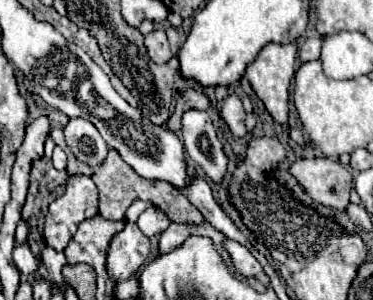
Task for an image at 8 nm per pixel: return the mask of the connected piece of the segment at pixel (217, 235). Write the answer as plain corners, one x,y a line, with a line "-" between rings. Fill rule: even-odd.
171,222
169,228
165,228
161,232
161,238
159,238
159,252
169,252
177,246
183,244
183,238
187,238
187,234
203,234
203,236
209,236
213,238
215,242
215,248
223,261
229,266
229,269
233,274
237,275
237,272
231,262
230,255
225,248
225,242
227,242
227,236
223,236
223,232
211,228
211,224
203,222
203,224
187,224
187,222

